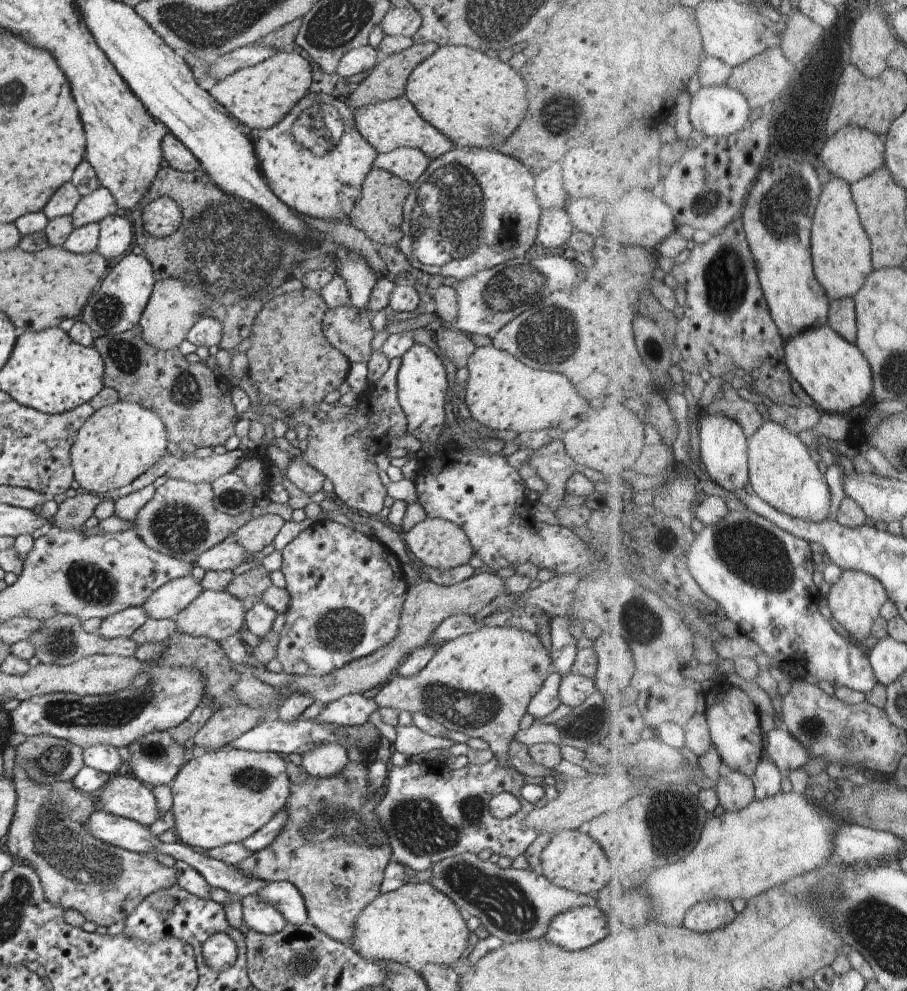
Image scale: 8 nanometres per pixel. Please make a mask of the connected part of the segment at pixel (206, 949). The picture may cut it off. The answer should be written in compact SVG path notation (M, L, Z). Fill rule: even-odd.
M218 932L214 936L210 936L203 944L202 954L206 964L216 970L222 972L230 968L237 959L237 948L230 934L226 932Z

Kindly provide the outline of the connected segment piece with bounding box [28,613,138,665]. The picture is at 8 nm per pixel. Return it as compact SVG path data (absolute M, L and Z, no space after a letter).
M54 614L44 620L44 626L28 636L28 642L34 647L35 657L42 664L67 665L88 658L92 655L112 654L116 656L128 657L135 653L136 646L134 640L129 638L102 638L100 634L88 633L82 628L83 621L76 615Z

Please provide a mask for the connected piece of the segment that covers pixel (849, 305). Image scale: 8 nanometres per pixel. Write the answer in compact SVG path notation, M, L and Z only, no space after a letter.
M854 296L835 299L830 315L831 325L848 340L859 344L859 310L858 302Z

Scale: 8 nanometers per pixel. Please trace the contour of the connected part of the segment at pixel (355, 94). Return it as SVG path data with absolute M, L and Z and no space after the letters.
M414 43L410 48L387 56L353 89L348 103L354 108L405 96L406 83L413 68L430 58L439 46Z

